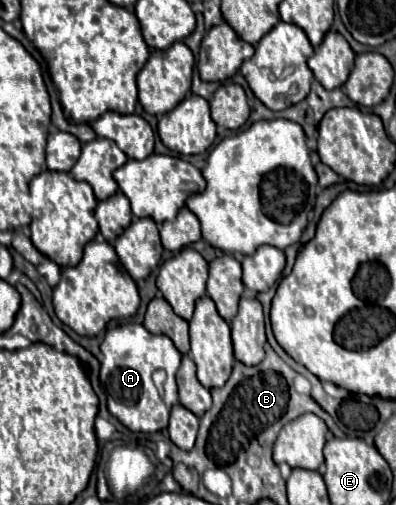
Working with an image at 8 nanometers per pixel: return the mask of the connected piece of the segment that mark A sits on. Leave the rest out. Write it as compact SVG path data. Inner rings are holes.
M128 323L108 329L100 345L100 351L104 355L100 367L100 381L106 391L110 415L114 415L124 427L128 427L134 433L162 431L168 425L172 405L179 402L176 373L182 355L174 347L174 343L166 335L148 333L144 325ZM157 370L164 370L166 374L163 396L153 381L153 374Z

